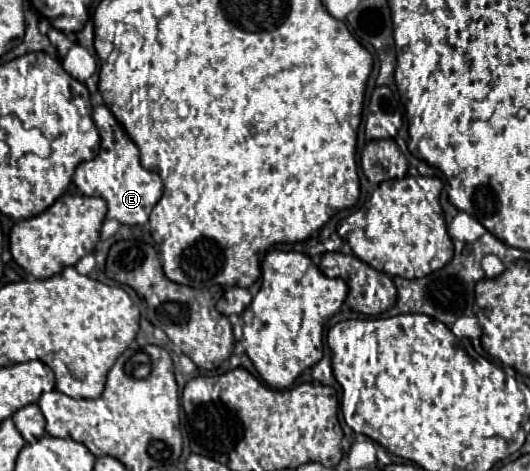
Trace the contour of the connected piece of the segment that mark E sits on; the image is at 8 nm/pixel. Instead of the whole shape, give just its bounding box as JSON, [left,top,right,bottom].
[74,104,162,226]

